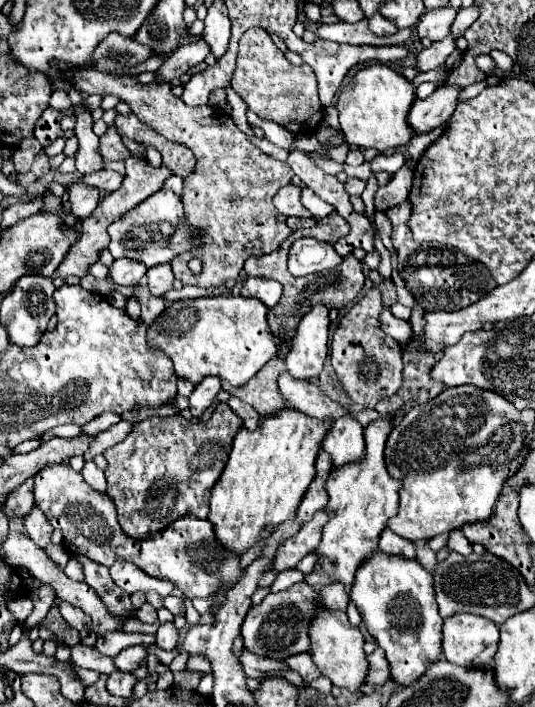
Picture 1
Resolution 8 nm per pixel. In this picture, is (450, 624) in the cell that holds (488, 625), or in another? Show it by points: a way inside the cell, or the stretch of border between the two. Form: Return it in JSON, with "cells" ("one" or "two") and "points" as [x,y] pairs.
{"cells":"one","points":[[487,630]]}

